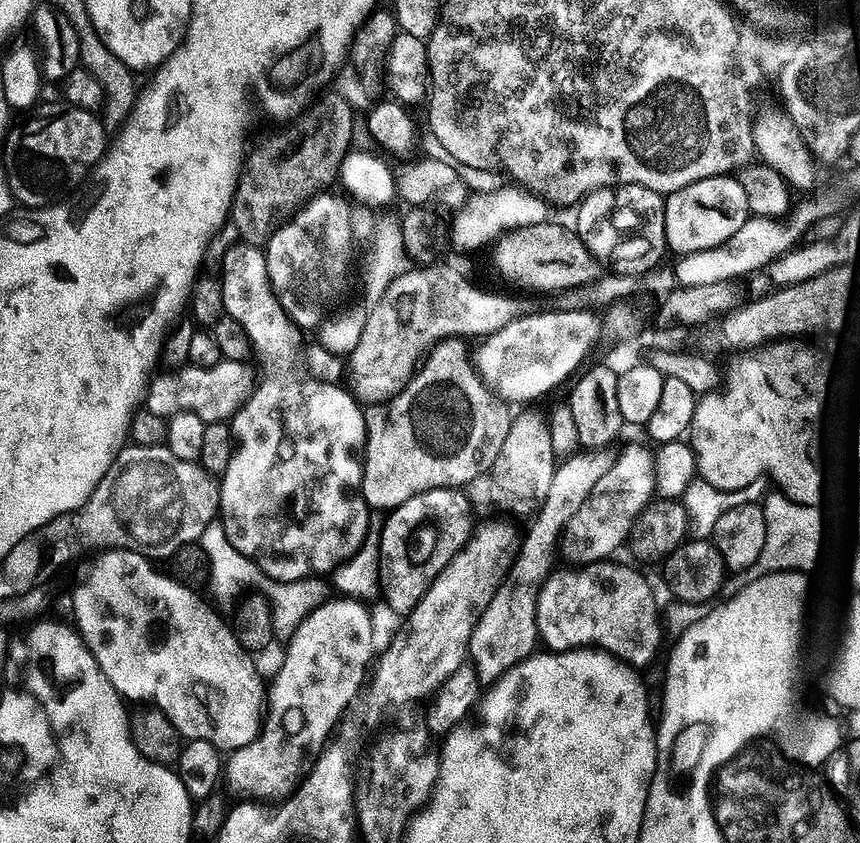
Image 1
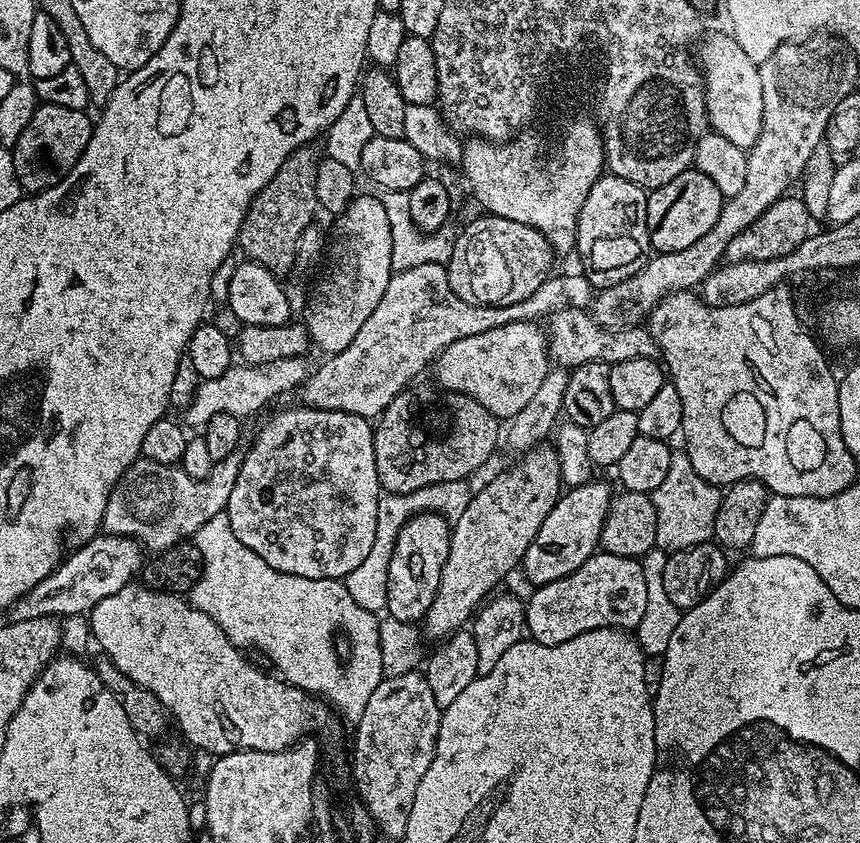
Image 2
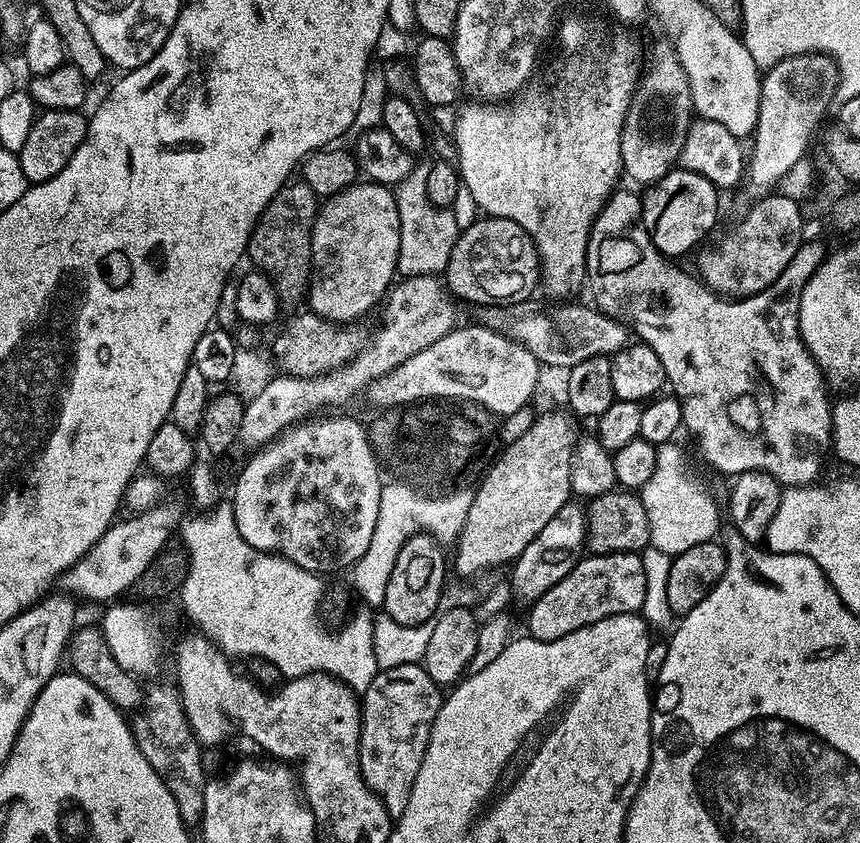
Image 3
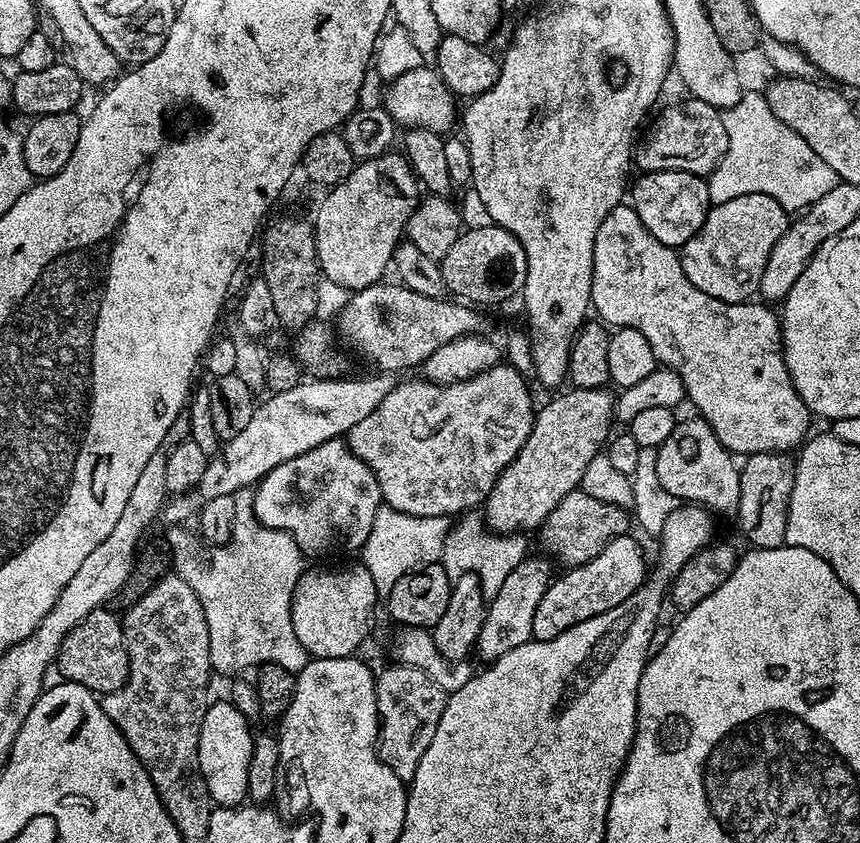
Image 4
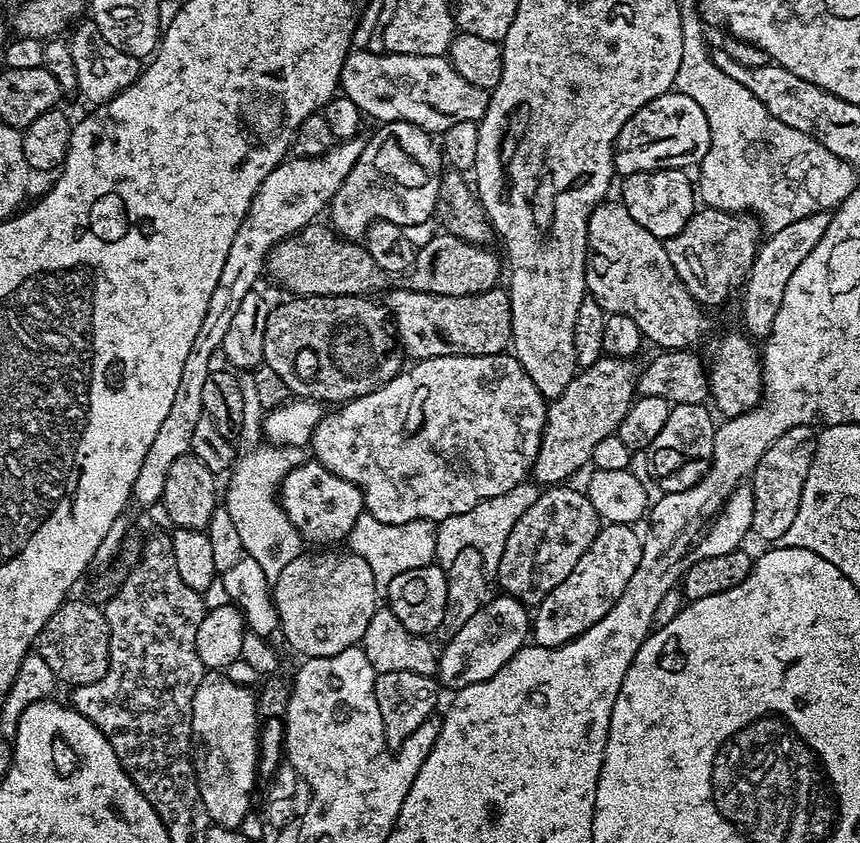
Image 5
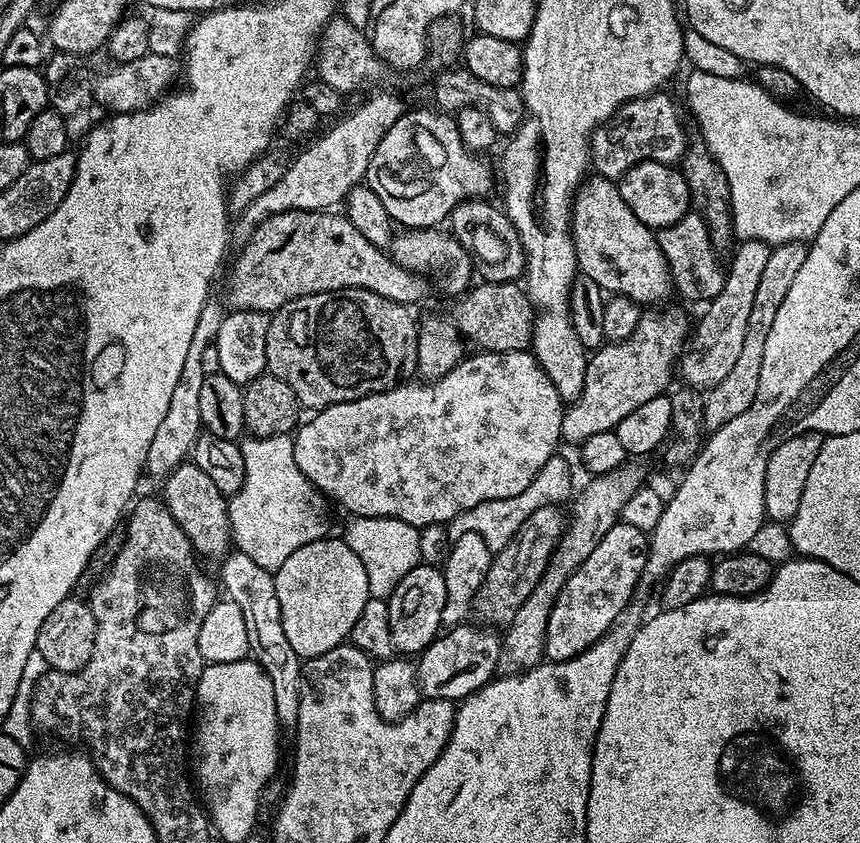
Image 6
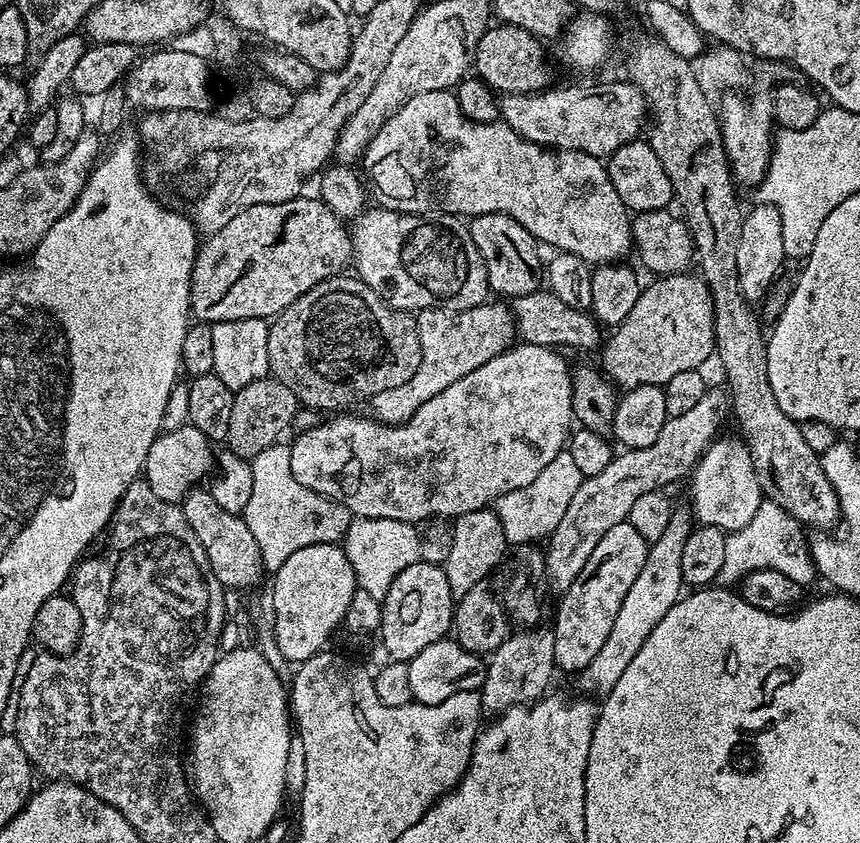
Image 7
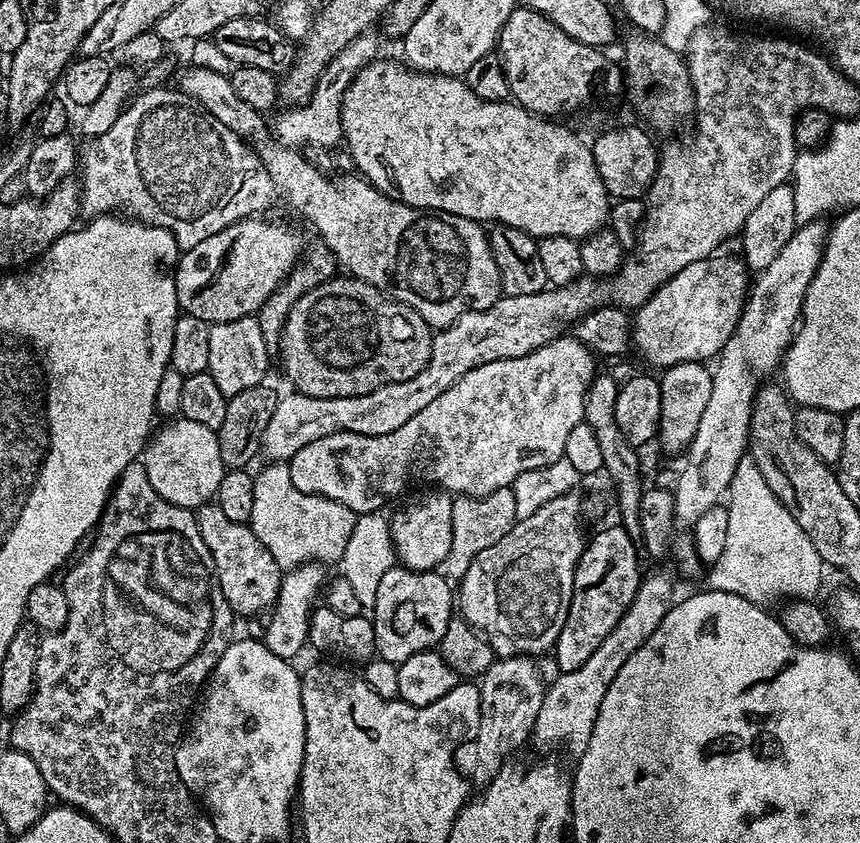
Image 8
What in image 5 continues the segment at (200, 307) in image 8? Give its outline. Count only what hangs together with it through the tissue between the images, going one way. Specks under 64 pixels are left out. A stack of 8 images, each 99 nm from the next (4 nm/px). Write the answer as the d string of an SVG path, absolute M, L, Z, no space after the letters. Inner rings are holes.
M313 222L295 236L281 241L272 247L266 261L267 275L272 275L280 284L289 288L293 297L314 296L314 295L352 295L365 296L374 294L383 286L386 280L386 273L379 268L368 253L365 245L360 242L353 242L339 234L331 227L323 228L320 222ZM447 234L433 235L430 242L419 245L416 254L416 264L410 271L412 278L411 287L418 292L429 292L430 294L438 294L439 296L469 296L474 293L488 292L489 289L495 287L499 283L500 268L502 276L502 264L500 264L491 249L462 242L461 239L454 238Z

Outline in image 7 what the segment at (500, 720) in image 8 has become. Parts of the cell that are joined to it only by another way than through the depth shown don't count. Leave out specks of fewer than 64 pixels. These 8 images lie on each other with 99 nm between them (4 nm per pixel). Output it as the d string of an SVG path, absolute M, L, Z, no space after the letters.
M532 626L527 630L516 630L509 634L502 642L502 646L495 648L486 660L486 678L484 685L479 688L480 702L483 711L488 714L499 714L505 712L508 708L513 708L516 704L529 705L540 699L549 691L548 679L551 678L552 672L557 671L554 662L554 634L551 627Z

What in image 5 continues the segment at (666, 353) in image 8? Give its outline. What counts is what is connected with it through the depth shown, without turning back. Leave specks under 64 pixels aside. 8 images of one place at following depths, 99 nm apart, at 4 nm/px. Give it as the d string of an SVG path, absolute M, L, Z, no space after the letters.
M603 355L598 362L594 362L594 366L580 368L570 382L570 386L566 386L566 390L562 390L562 394L548 404L548 422L544 425L538 458L530 473L531 479L537 485L563 485L565 482L571 481L568 479L579 468L585 467L587 469L589 467L594 454L594 446L598 446L598 442L602 442L602 438L615 433L616 427L622 422L622 418L626 418L626 410L630 410L633 400L637 399L638 368L634 365L635 363L632 360Z

